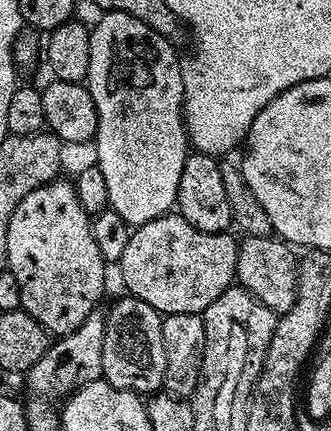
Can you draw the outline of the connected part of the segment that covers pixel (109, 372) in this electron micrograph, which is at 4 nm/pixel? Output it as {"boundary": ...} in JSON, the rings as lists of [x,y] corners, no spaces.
{"boundary":[[[123,297],[112,308],[107,308],[104,324],[106,333],[102,341],[102,378],[104,382],[114,385],[114,389],[126,389],[141,397],[159,392],[164,385],[166,373],[166,345],[162,341],[164,320],[160,312],[154,310],[146,301]]]}

